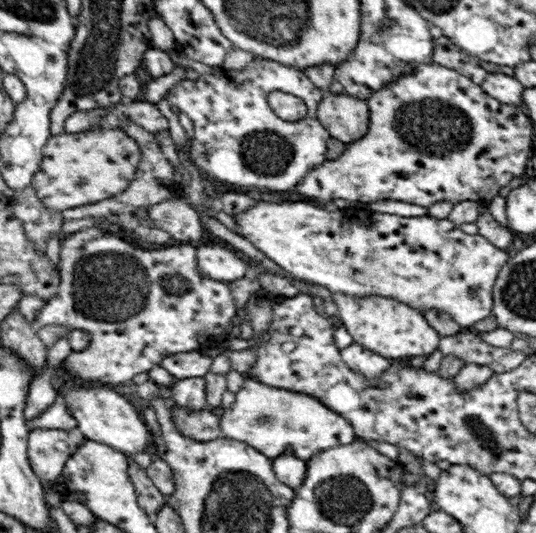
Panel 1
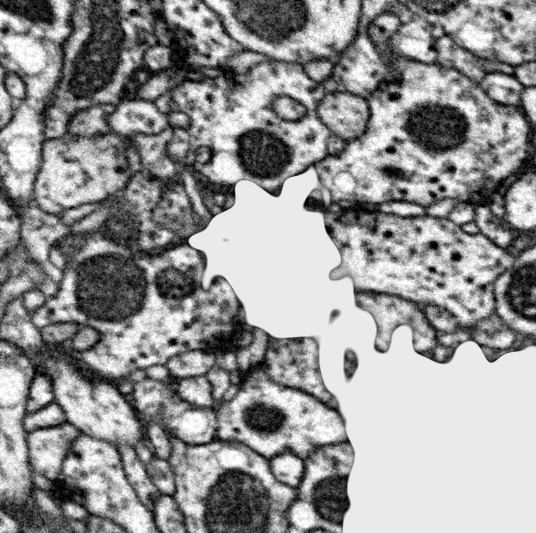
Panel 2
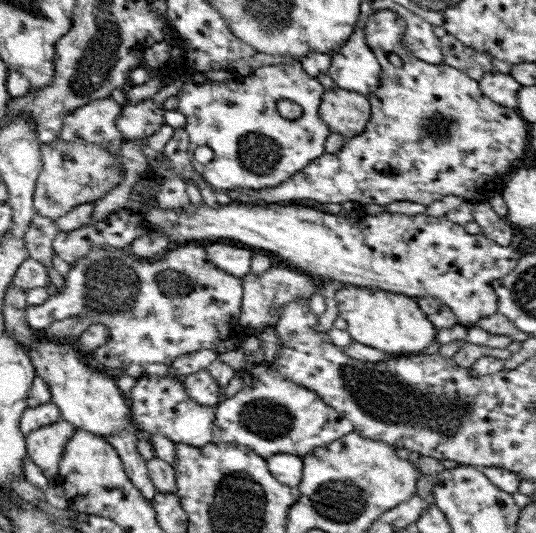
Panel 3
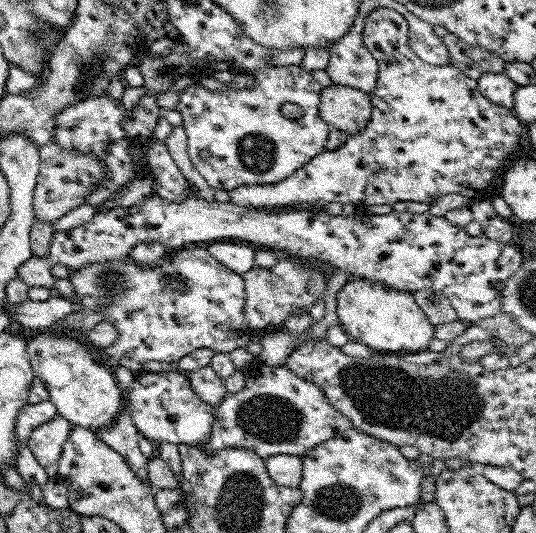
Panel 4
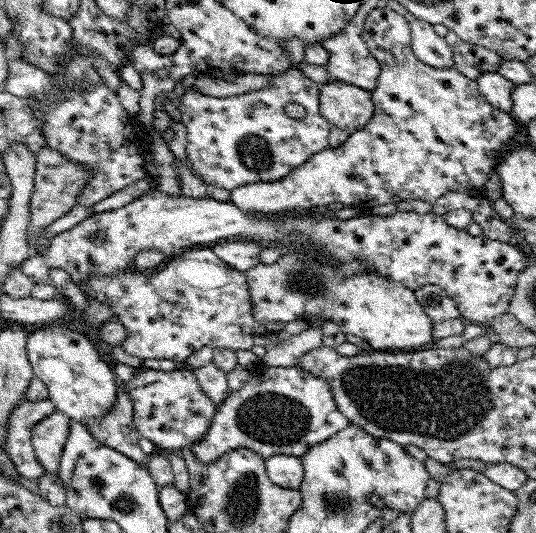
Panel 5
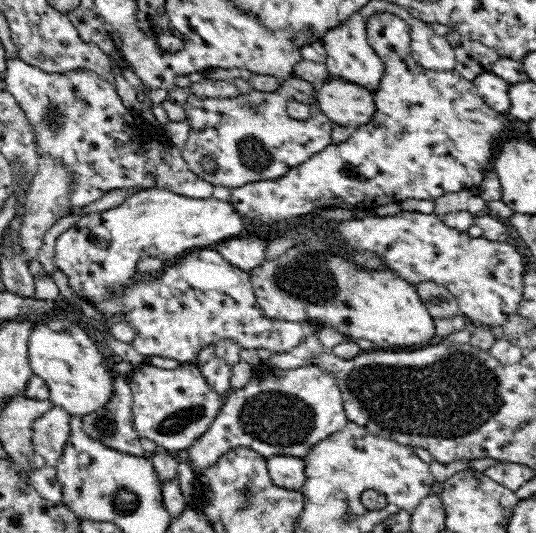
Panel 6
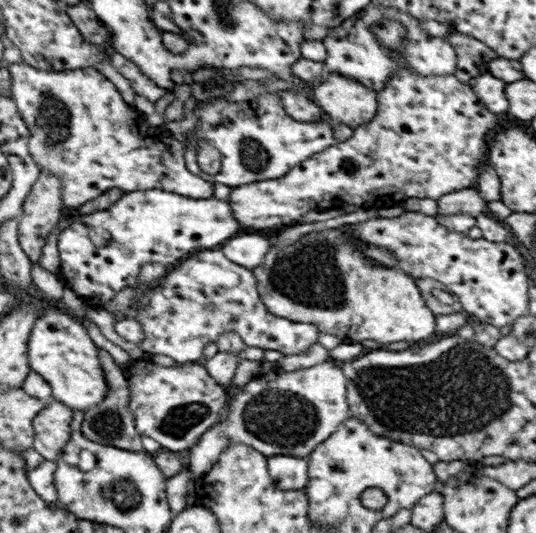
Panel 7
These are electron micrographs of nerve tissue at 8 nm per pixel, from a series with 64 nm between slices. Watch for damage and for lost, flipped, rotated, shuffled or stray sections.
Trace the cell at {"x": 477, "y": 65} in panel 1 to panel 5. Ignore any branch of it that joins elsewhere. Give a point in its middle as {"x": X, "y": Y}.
{"x": 472, "y": 61}

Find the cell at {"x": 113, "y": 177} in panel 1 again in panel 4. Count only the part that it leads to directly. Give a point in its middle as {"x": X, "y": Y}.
{"x": 64, "y": 180}

